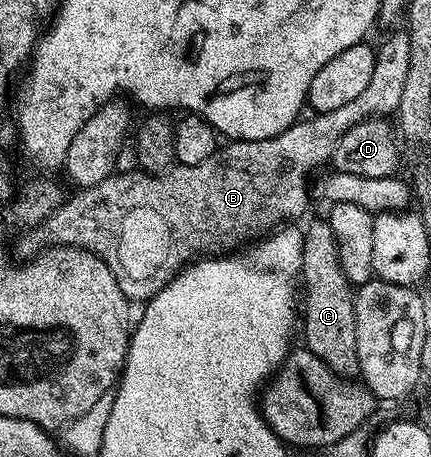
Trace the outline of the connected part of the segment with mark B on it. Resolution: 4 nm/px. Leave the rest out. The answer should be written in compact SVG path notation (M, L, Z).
M396 33L393 39L385 41L381 47L375 48L376 60L374 61L374 77L370 77L370 85L366 85L366 90L359 97L354 97L354 101L342 105L342 109L332 109L330 113L322 113L321 115L313 114L312 119L307 117L301 118L283 131L280 135L275 135L269 139L249 139L247 141L232 141L227 145L221 146L206 161L202 161L202 165L173 165L167 171L159 173L149 173L142 170L134 170L130 173L114 173L110 177L106 177L106 181L98 181L98 185L86 187L77 190L76 195L69 194L60 208L50 217L46 217L46 221L42 221L42 225L32 228L23 236L24 244L21 245L20 251L24 257L32 257L37 253L49 247L81 247L87 251L93 251L99 259L106 261L106 265L110 265L110 273L114 273L114 277L118 281L118 289L122 289L122 293L133 304L143 305L149 299L161 291L175 275L179 275L189 263L193 262L197 257L207 256L209 253L228 253L233 249L239 248L247 235L263 236L265 233L271 232L273 229L279 228L281 225L287 224L289 221L296 221L296 218L303 213L308 207L308 195L310 199L310 179L308 183L308 175L315 176L317 174L316 167L323 168L325 164L331 160L336 146L344 134L350 129L354 129L354 125L358 125L363 119L371 119L373 117L392 117L400 110L400 102L402 101L402 93L406 86L406 77L410 77L410 37L406 33Z

